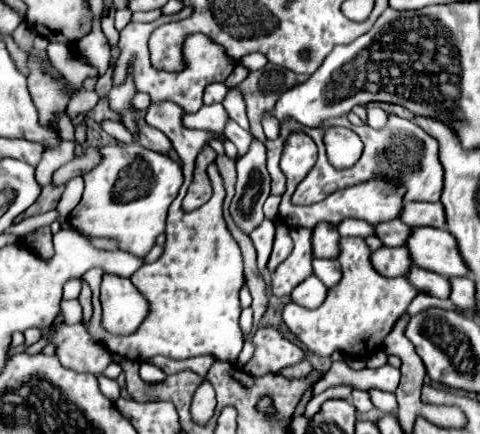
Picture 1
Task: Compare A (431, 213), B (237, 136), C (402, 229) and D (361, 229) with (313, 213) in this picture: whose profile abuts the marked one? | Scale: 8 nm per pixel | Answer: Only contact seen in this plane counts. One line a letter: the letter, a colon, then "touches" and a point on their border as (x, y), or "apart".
A: touches (401, 211)
B: apart
C: touches (386, 221)
D: touches (356, 218)

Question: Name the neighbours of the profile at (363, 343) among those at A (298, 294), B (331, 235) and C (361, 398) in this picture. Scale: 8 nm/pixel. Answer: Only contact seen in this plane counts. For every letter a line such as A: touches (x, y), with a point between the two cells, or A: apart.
A: touches (309, 307)
B: touches (339, 247)
C: apart

